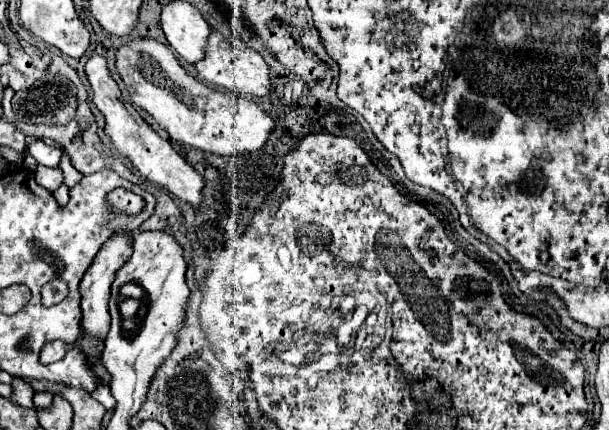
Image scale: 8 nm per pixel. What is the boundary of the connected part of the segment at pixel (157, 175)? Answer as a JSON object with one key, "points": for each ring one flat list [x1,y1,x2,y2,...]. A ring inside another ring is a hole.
{"points":[[92,55,88,59,86,77,94,91,94,103,106,117,106,135,112,139,116,151,122,157,128,157,144,179,166,187,174,197,178,197,198,209,202,205,202,197,204,197,202,195,204,179,196,173,196,169,190,163,186,163,184,157,180,157,174,151,174,147,168,141,164,141,160,135,156,135,152,131,152,127,138,115,138,111,130,103,124,105,124,101,120,99,120,89,118,89,116,81,112,79,106,59,102,55]]}

